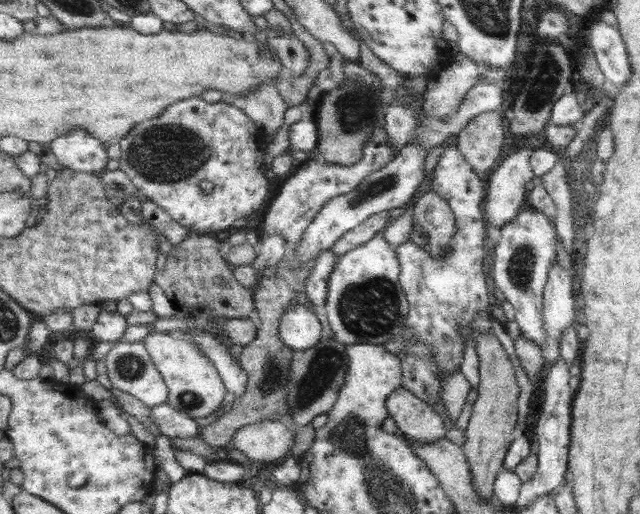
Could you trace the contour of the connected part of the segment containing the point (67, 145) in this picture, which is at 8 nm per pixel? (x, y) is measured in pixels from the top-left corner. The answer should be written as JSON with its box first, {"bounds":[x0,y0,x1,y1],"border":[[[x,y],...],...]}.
{"bounds":[49,129,110,175],"border":[[[82,129],[59,136],[49,146],[62,167],[78,172],[101,175],[110,160],[103,141]]]}

